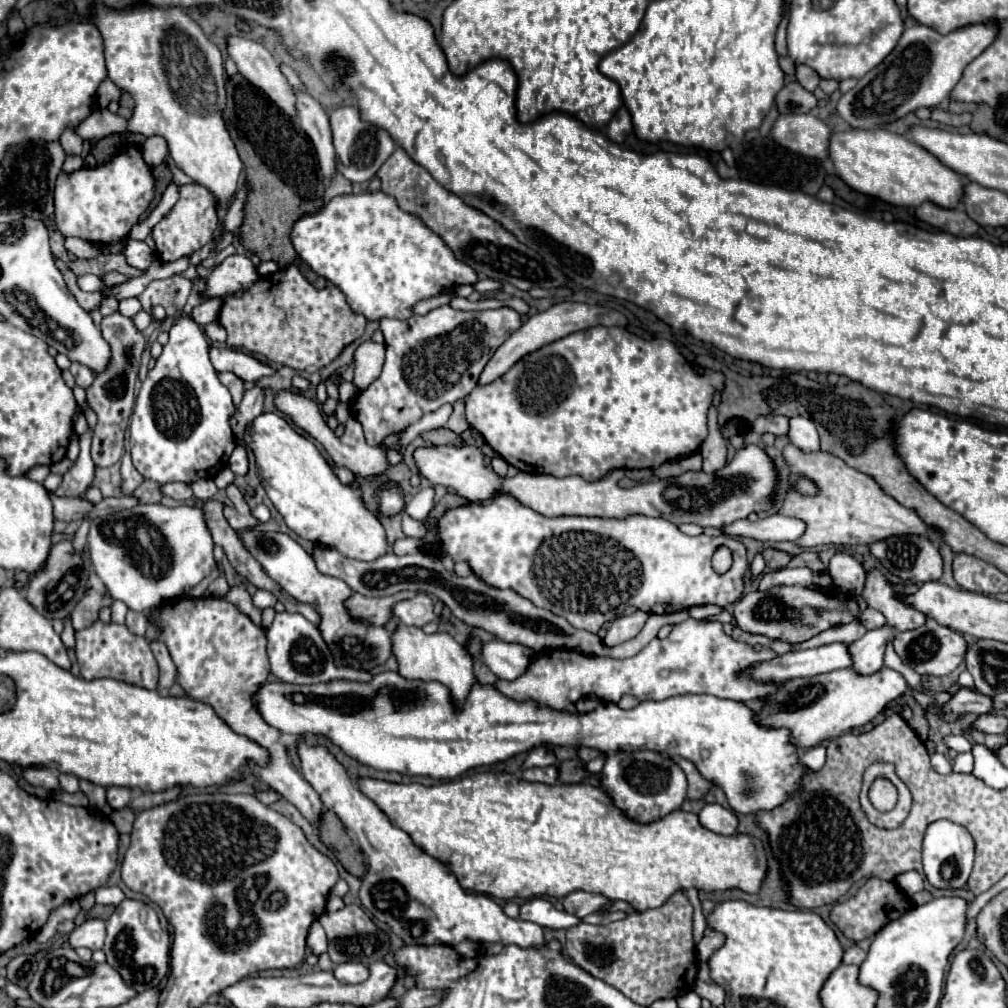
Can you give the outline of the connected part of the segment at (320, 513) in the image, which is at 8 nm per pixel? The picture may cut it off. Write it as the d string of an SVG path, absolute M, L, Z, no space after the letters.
M275 411L255 417L243 433L243 443L255 453L259 479L287 527L317 545L337 549L341 555L373 561L387 553L385 529L377 517L365 509L359 483L343 485L317 447Z

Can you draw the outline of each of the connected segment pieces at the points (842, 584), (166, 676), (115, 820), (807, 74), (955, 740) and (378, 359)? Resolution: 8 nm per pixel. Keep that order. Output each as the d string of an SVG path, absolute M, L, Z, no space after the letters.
M837 551L829 561L829 575L843 593L861 593L865 583L863 565L847 551Z
M153 639L153 641L151 641L151 649L153 649L153 655L155 655L155 659L157 659L157 663L159 663L159 669L161 669L159 687L169 689L169 687L175 683L175 675L177 675L177 669L175 669L175 665L173 665L173 661L171 661L171 655L169 655L165 643L159 641L159 639Z
M127 805L127 807L123 807L123 809L113 811L109 819L111 819L111 823L115 825L115 829L117 829L119 833L129 833L131 827L133 827L133 821L135 821L135 813L133 813L133 809Z
M795 63L795 77L797 77L799 85L803 89L809 89L809 91L813 91L817 87L817 83L819 83L819 75L811 67L801 65L801 63Z
M949 735L949 737L945 737L945 743L947 743L949 749L955 749L959 753L965 753L965 751L973 749L973 743L969 739L961 737L961 735Z
M363 341L357 349L355 349L355 379L353 383L359 389L365 389L371 381L375 381L381 373L385 361L385 347L375 343L375 341Z

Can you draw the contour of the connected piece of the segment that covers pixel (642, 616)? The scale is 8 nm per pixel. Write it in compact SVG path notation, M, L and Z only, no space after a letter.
M635 611L631 615L625 615L625 617L617 617L611 627L607 629L607 635L605 635L605 645L609 647L615 647L615 645L621 645L629 639L633 639L645 625L645 621L649 619L649 613L645 611Z

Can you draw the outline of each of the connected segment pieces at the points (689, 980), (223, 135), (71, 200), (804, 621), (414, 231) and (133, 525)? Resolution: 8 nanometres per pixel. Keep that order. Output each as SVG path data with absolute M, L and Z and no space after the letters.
M677 893L659 909L643 913L631 909L625 919L609 925L579 923L569 927L565 951L581 969L613 985L637 1005L649 1007L657 999L681 997L693 991L697 955L691 925L693 905L685 893Z
M95 7L93 19L105 41L109 79L133 95L133 117L126 133L165 137L177 167L209 189L217 207L227 207L237 191L243 161L223 119L227 93L219 49L181 7L135 7L131 11Z
M127 145L123 151L115 153L107 163L99 167L81 167L73 173L61 171L55 185L55 221L63 237L81 237L97 245L113 245L123 241L139 217L147 211L155 197L155 175L153 167L145 163L139 145Z
M791 585L791 587L775 587L771 591L751 591L747 595L743 595L737 603L735 603L735 623L737 627L741 627L743 631L749 633L761 633L767 637L779 637L785 639L789 643L799 643L805 639L811 639L813 635L829 629L835 623L851 623L857 621L861 611L865 609L865 601L855 595L849 597L849 601L839 601L835 597L829 597L821 591L809 589L809 587L801 587L801 585Z
M381 191L335 197L319 213L301 217L293 225L291 241L299 257L307 261L317 275L335 283L345 293L347 303L355 313L361 313L371 321L379 321L383 317L409 319L409 309L415 301L437 295L445 289L455 289L463 283L473 285L477 281L477 273L469 265L457 261L433 231L429 231L417 217L401 211L397 201Z
M135 505L93 519L87 547L109 595L139 613L189 597L189 591L215 567L213 537L199 505Z

